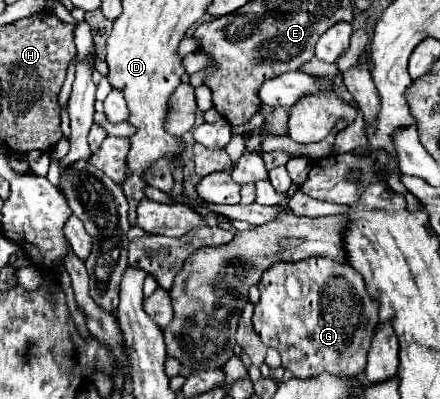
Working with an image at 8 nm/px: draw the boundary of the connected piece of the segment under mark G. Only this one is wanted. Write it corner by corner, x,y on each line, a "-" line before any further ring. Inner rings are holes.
310,257
296,263
276,263
258,283
260,303
254,307
254,331
266,347
274,347
280,353
282,367
292,371
296,379
316,377
324,371
340,379
350,379
362,375
366,367
366,355
378,325
378,303
370,299
358,271
350,267
346,277
342,271
344,269
328,257

